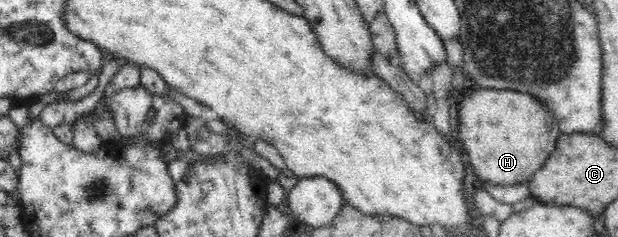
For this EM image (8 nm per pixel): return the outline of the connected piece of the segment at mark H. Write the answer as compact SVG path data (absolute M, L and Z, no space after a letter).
M470 88L458 102L458 108L461 143L469 154L474 173L486 185L528 184L533 175L545 165L559 139L559 127L557 123L553 123L553 113L547 111L547 107L541 101L533 99L533 95L512 90Z

